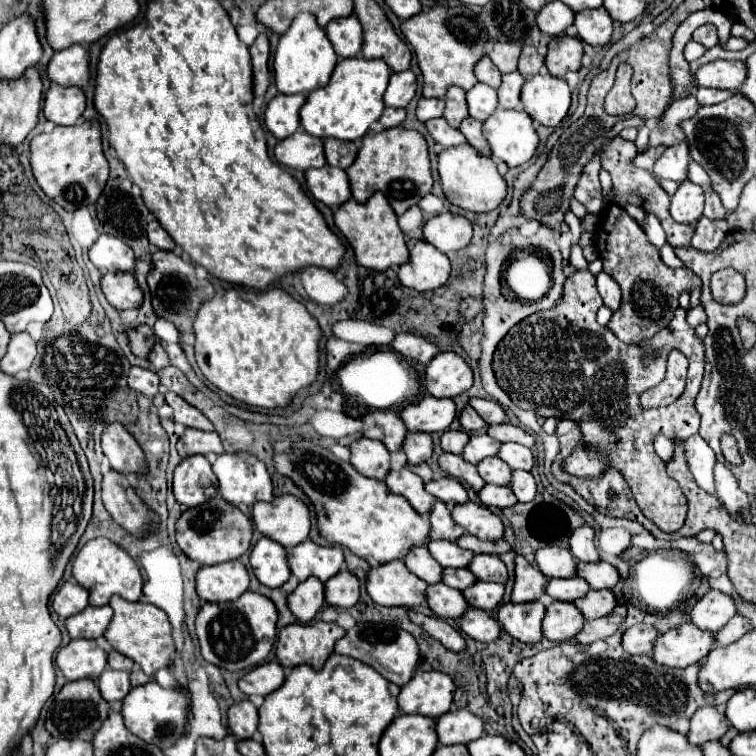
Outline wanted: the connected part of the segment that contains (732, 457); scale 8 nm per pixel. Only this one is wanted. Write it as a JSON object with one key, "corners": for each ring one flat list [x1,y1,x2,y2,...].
{"corners":[[730,434,722,436,722,452,724,452,726,462,730,462,730,464,740,464,742,462,742,456,738,454,738,448,736,448,736,440]]}

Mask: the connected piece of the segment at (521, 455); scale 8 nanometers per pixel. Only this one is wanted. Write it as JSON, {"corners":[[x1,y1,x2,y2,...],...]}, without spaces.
{"corners":[[514,442,502,444,498,456,504,458,506,464,508,464,512,470,528,470,528,472,530,472,530,470,534,468,534,464,536,464,532,450,526,448,526,446,514,444]]}

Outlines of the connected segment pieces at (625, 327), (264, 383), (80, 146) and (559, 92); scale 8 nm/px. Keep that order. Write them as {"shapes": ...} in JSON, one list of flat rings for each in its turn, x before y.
{"shapes":[[[610,204,604,216,604,224,596,230,596,248,604,258,604,272,608,272,622,288,622,306,614,312,608,328,620,340,640,340,644,336,652,336,670,322,674,310,678,308,680,292,690,290,700,278,688,268,668,268,660,258,660,250,646,240,640,226,618,204]],[[228,288,226,294,216,294,208,304,202,304,196,324,196,362,202,374,218,386,222,392,232,396,234,400,276,410,286,408,292,398,306,386,314,384,320,368,320,324,308,314,304,304,294,300,282,288,272,288,266,292,246,290,246,288]],[[98,122,82,126,56,126,50,134,38,134,30,142,30,164,36,182,44,194,66,210,94,204,108,180,108,162,102,152,102,136]],[[534,76,522,88,522,104,532,120,544,126,558,126,570,108,570,86,564,78]]]}

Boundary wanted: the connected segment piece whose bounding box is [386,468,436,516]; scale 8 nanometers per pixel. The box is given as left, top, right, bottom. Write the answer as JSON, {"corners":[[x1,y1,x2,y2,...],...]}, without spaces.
{"corners":[[406,468,392,470,386,478,386,484,394,494,404,496,412,504,412,508,416,508,416,512,420,512,422,516,428,516,432,512,436,498,424,490,424,482,418,474]]}

